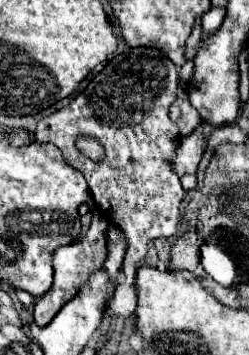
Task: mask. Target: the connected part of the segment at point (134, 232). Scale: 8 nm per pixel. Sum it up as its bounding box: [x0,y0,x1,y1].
[36,47,186,285]

